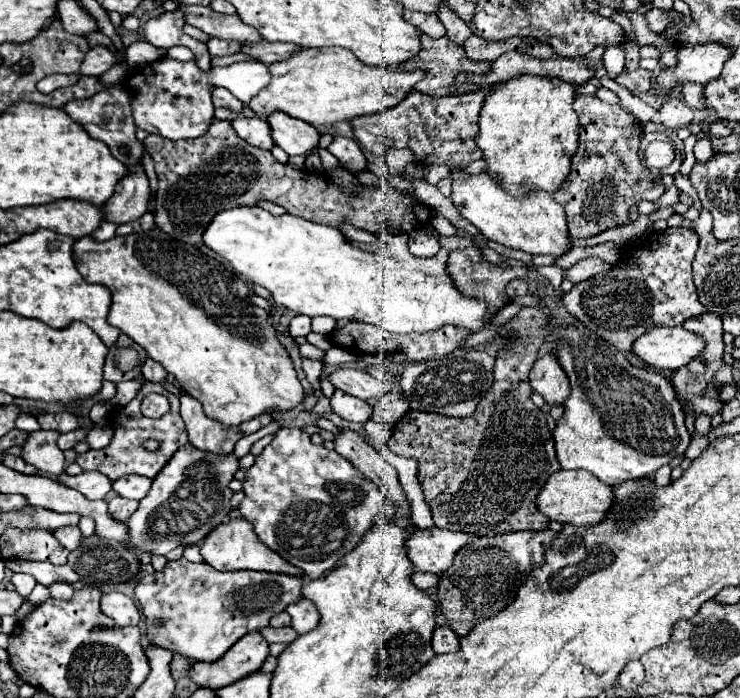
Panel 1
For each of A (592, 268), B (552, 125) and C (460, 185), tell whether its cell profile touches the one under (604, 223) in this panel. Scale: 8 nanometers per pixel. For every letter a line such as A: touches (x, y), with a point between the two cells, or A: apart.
A: apart
B: touches (566, 176)
C: touches (565, 216)

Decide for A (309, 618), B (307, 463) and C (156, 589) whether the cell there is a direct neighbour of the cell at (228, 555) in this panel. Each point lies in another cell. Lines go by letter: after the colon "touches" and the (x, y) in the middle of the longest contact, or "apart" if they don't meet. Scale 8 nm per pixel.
A: apart
B: touches (271, 548)
C: touches (250, 569)

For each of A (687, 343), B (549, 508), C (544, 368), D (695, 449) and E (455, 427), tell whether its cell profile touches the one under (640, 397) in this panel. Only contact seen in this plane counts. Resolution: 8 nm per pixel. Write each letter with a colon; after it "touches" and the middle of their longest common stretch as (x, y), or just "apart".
A: touches (656, 369)
B: touches (589, 472)
C: touches (565, 374)
D: touches (688, 445)
E: touches (555, 451)

